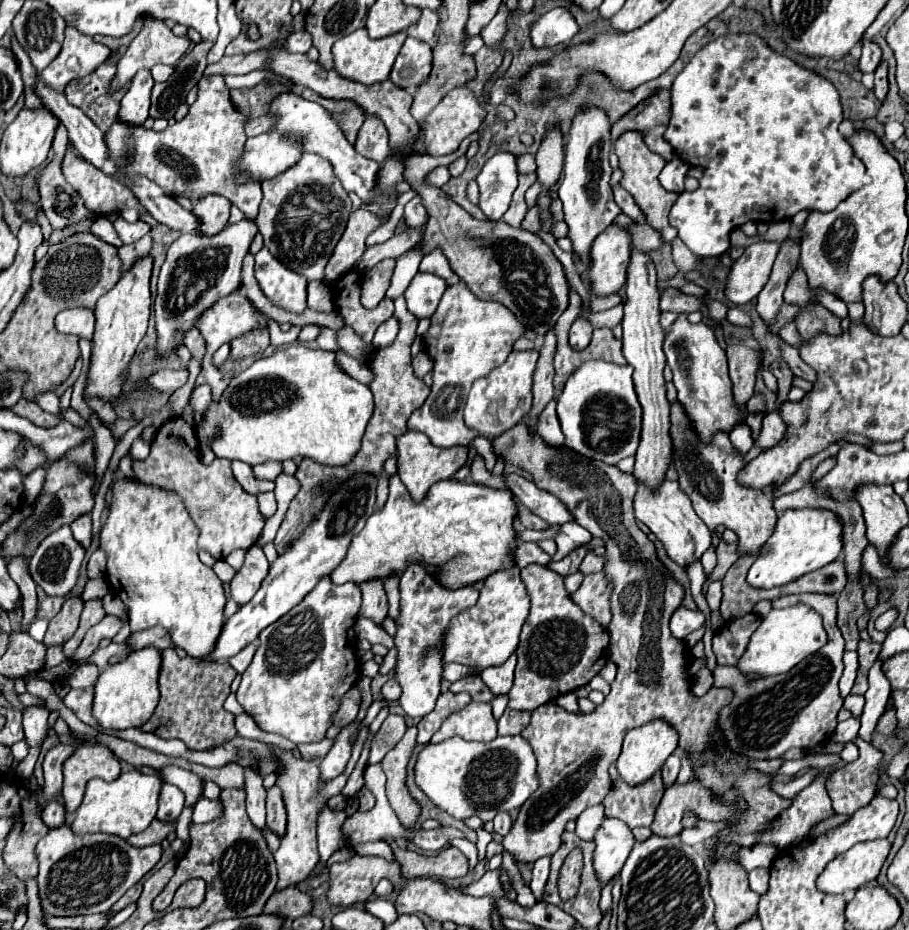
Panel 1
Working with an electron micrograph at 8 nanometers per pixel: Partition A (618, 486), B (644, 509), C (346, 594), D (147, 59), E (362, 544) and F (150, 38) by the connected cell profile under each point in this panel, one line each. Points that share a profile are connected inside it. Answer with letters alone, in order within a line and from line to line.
A
B
C
D F
E

